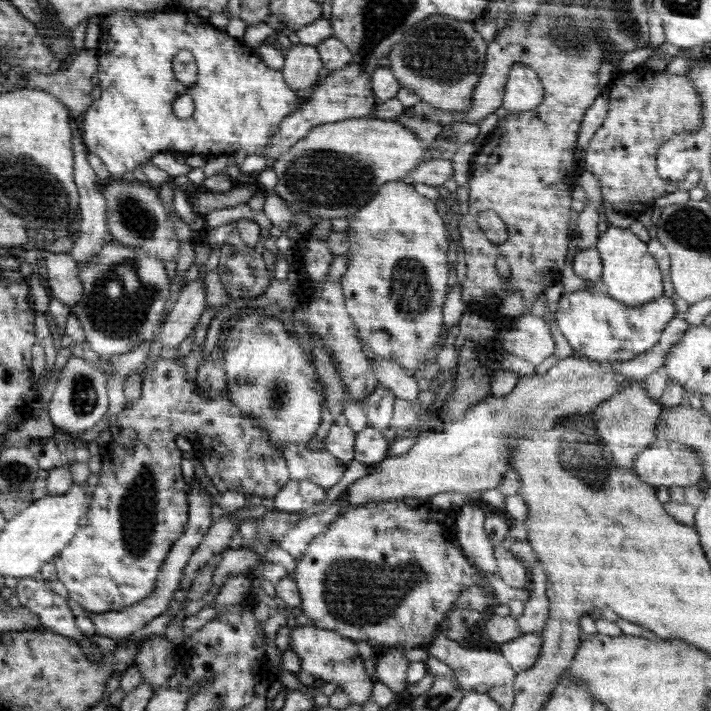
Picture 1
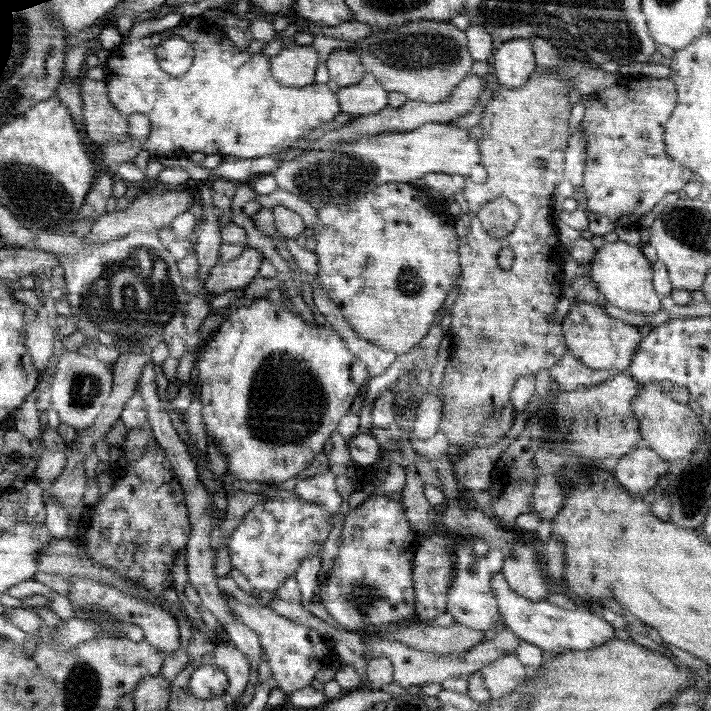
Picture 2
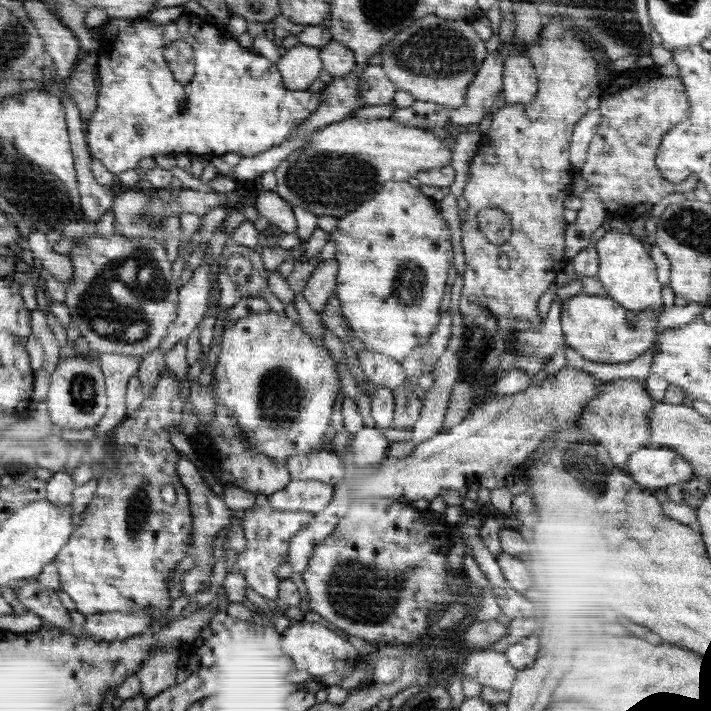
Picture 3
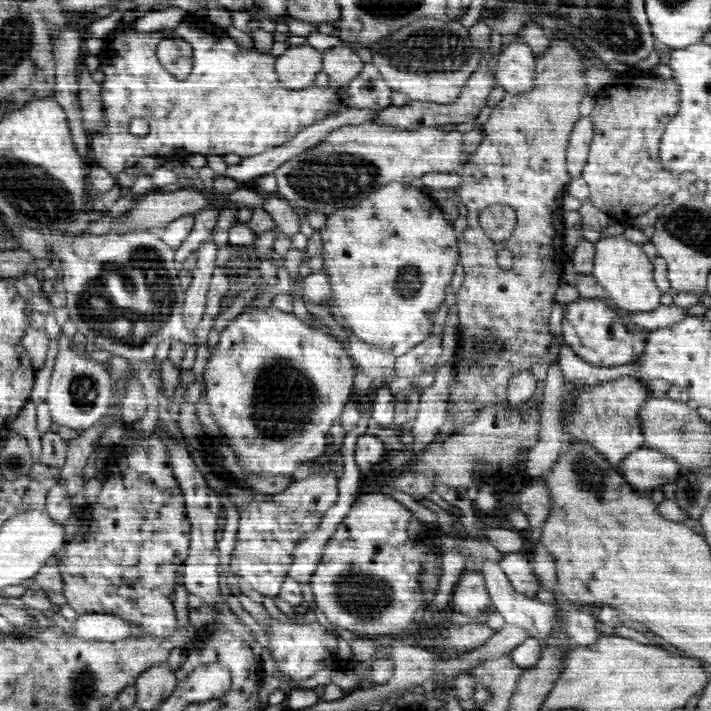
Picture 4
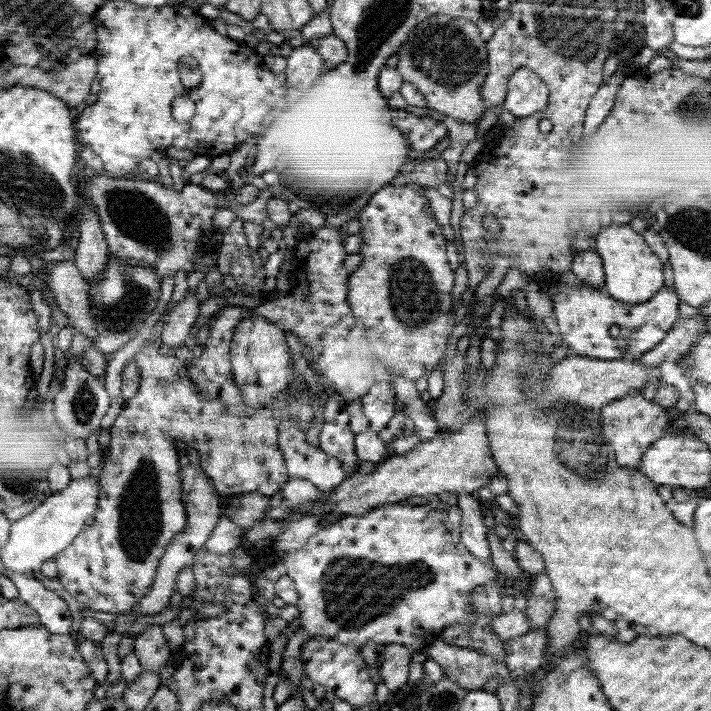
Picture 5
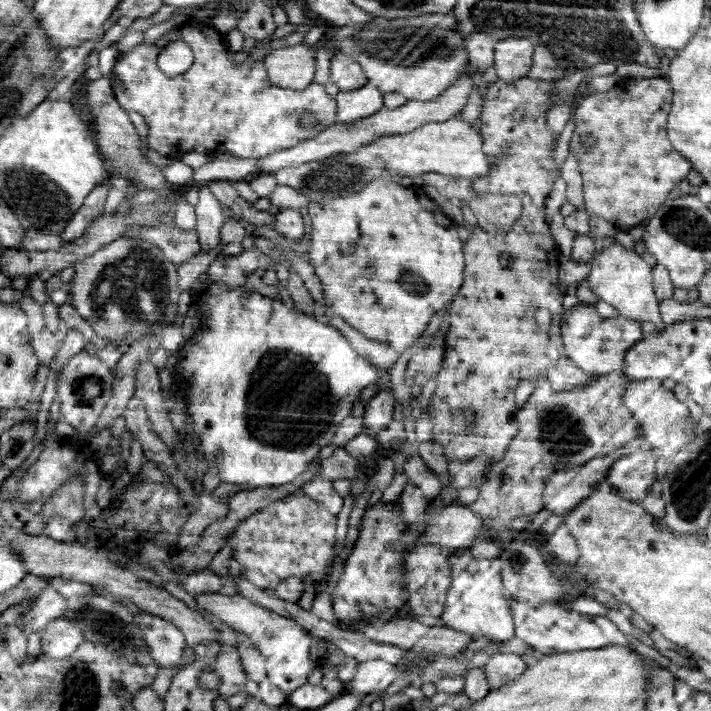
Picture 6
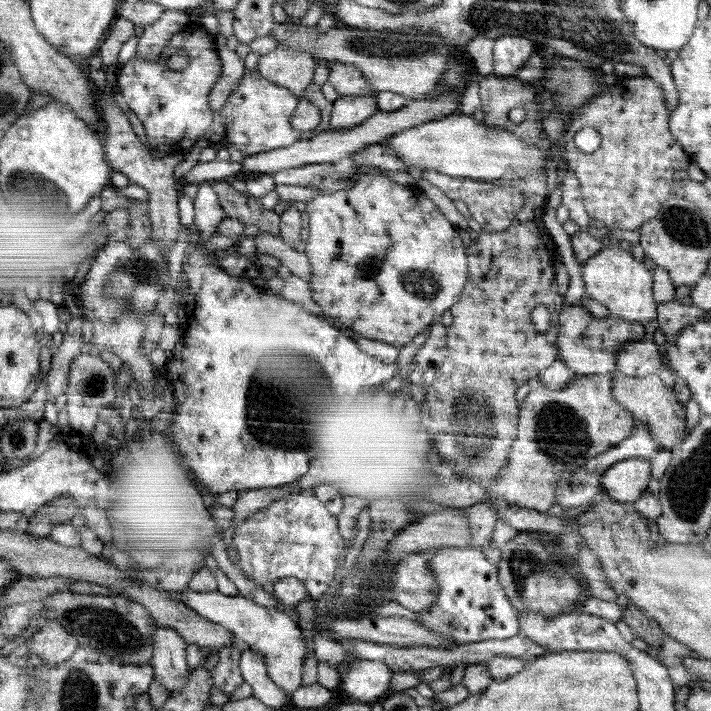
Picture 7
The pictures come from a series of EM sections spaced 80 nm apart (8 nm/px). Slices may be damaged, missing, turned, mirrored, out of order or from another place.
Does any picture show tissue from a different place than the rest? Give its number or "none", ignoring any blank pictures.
none

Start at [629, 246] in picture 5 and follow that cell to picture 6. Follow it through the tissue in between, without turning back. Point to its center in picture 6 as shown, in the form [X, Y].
[619, 277]

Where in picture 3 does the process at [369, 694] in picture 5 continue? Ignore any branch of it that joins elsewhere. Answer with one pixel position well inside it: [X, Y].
[313, 648]

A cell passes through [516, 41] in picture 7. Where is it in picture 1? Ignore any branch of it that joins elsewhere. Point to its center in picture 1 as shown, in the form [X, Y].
[525, 93]

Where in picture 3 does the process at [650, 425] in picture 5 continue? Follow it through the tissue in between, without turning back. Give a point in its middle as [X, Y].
[618, 417]

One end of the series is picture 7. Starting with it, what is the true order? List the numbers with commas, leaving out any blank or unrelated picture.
7, 6, 2, 4, 3, 1, 5

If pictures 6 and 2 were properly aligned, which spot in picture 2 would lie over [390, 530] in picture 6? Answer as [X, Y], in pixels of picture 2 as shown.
[390, 530]

